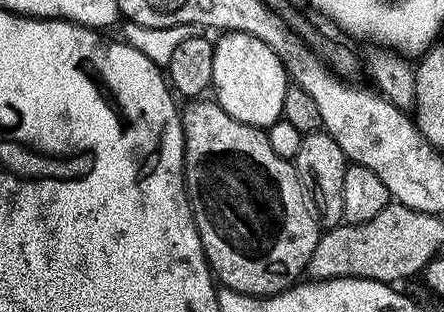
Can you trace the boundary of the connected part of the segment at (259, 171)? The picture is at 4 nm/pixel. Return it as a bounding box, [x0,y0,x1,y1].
[181,98,320,296]

